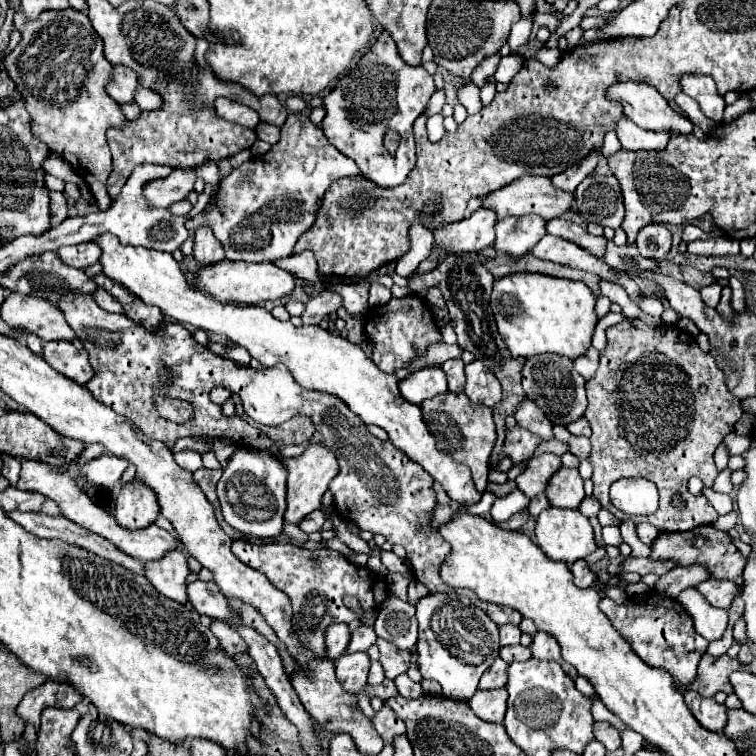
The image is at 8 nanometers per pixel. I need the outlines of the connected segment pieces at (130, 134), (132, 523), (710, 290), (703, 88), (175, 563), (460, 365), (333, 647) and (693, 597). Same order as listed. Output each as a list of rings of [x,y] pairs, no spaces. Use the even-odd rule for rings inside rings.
[[[198,69],[196,75],[182,75],[180,79],[174,79],[168,85],[158,85],[154,89],[164,99],[164,105],[160,109],[144,111],[140,119],[128,121],[124,129],[108,129],[106,133],[112,151],[112,161],[114,161],[114,169],[108,177],[108,195],[112,199],[118,197],[132,169],[140,163],[168,165],[174,169],[192,169],[206,161],[216,163],[222,157],[232,157],[238,151],[252,147],[252,143],[256,141],[254,129],[218,117],[212,109],[216,97],[228,97],[232,101],[248,105],[260,115],[260,121],[268,121],[278,127],[288,117],[286,107],[276,99],[276,95],[258,97],[238,83],[226,83],[216,79],[214,73],[206,69]]]
[[[132,481],[126,483],[116,499],[116,521],[124,529],[138,531],[146,529],[156,521],[160,513],[160,507],[156,503],[156,497],[152,489],[146,485]]]
[[[712,283],[712,285],[704,287],[704,289],[700,291],[702,301],[704,301],[708,307],[716,307],[718,301],[720,301],[720,291],[722,291],[722,287],[720,287],[718,283]]]
[[[684,75],[680,79],[680,85],[686,95],[694,97],[700,103],[706,117],[710,117],[716,123],[722,121],[722,113],[724,113],[726,105],[724,105],[724,97],[716,91],[716,83],[712,77]]]
[[[174,549],[162,559],[146,563],[146,577],[156,587],[158,593],[170,597],[178,603],[186,603],[186,577],[190,575],[186,557],[182,551]]]
[[[450,359],[442,365],[444,373],[448,375],[448,389],[452,393],[462,393],[464,385],[466,385],[466,373],[464,373],[464,361],[458,359]]]
[[[334,623],[326,629],[326,651],[332,659],[340,657],[350,643],[350,631],[346,623]]]
[[[694,587],[684,589],[678,597],[686,613],[692,617],[696,631],[706,641],[718,641],[728,627],[728,611],[712,607]]]

